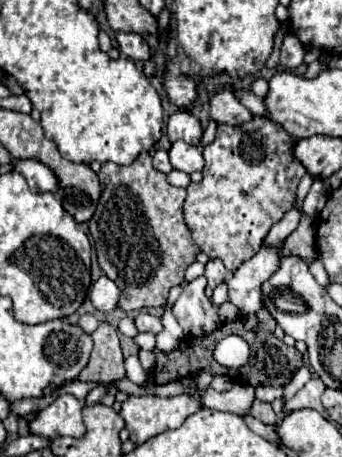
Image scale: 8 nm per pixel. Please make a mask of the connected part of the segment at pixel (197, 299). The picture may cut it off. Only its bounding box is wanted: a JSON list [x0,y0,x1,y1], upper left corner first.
[172,275,222,337]

